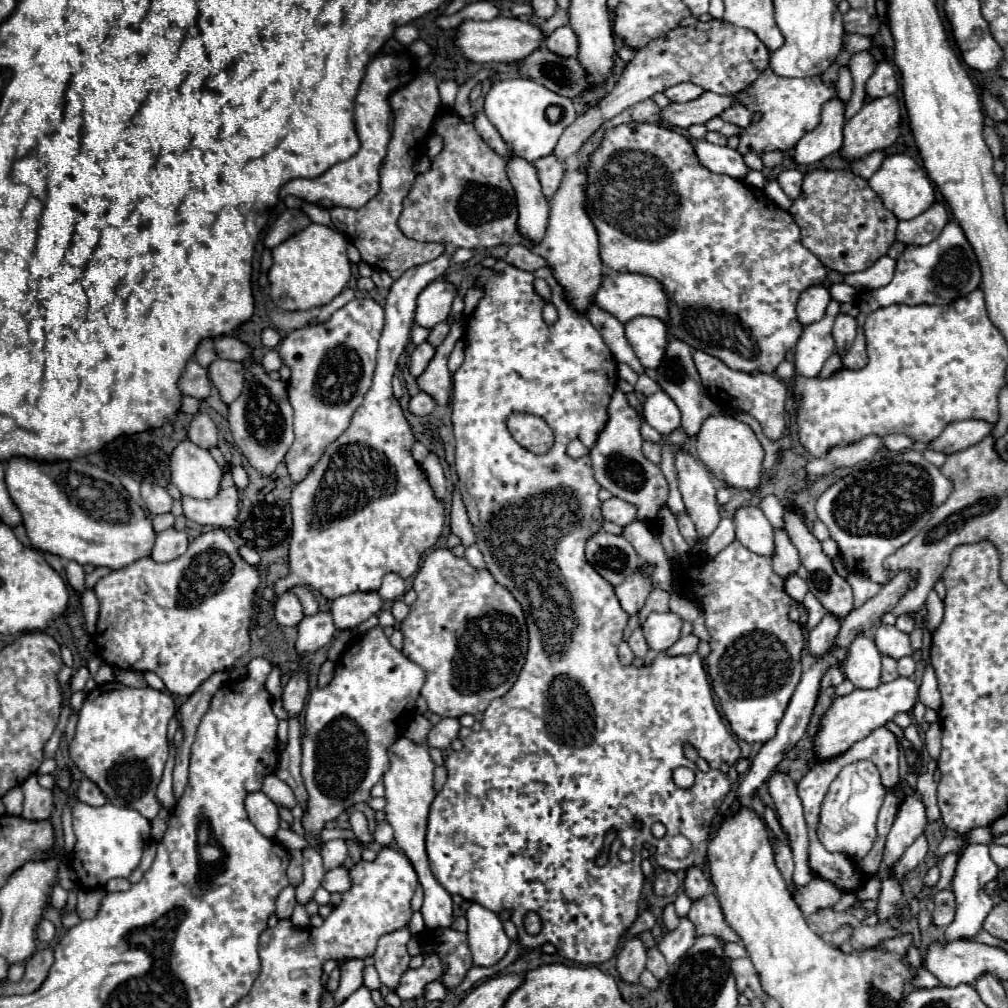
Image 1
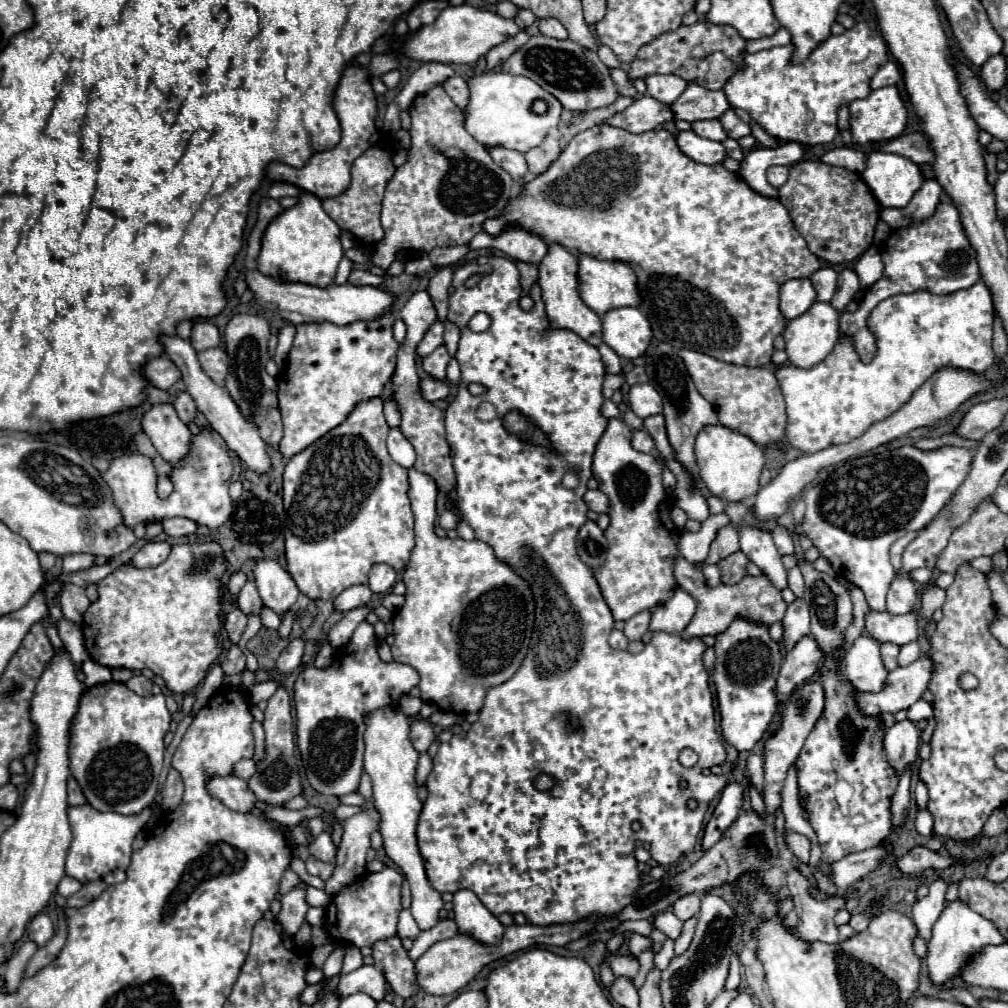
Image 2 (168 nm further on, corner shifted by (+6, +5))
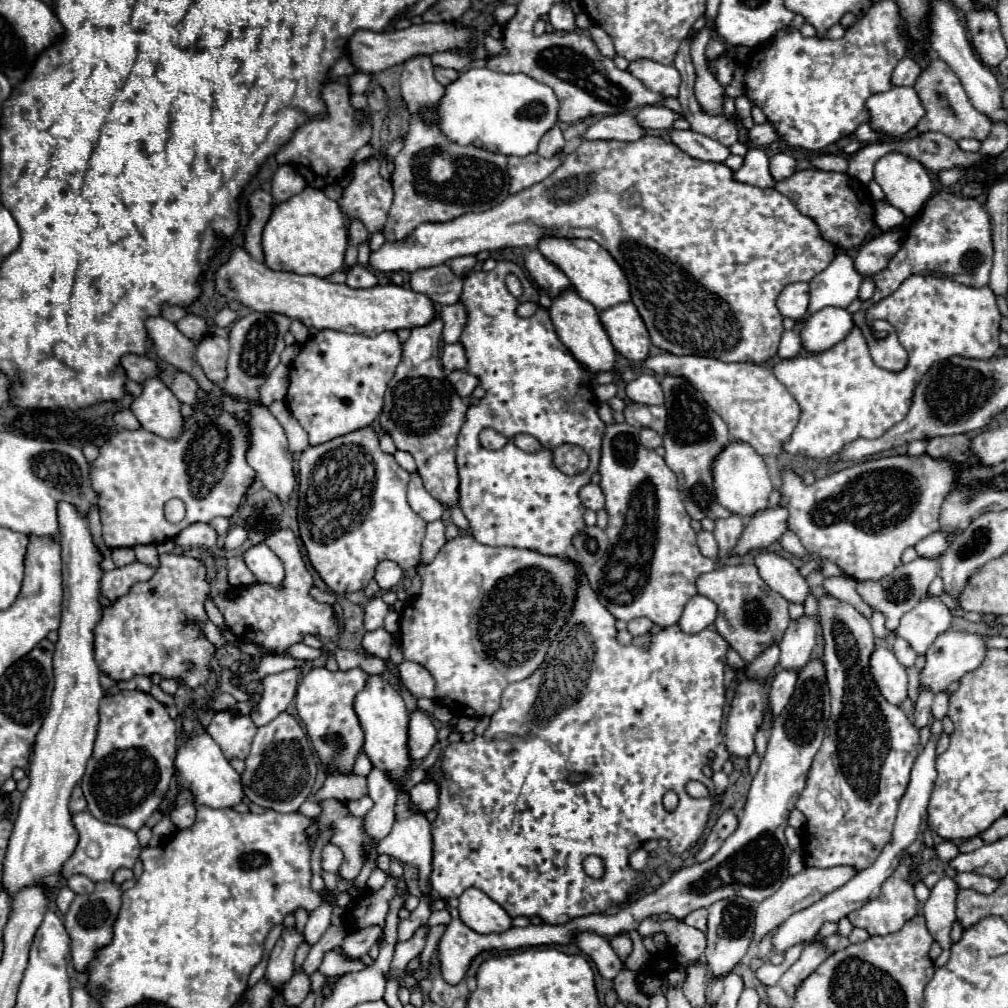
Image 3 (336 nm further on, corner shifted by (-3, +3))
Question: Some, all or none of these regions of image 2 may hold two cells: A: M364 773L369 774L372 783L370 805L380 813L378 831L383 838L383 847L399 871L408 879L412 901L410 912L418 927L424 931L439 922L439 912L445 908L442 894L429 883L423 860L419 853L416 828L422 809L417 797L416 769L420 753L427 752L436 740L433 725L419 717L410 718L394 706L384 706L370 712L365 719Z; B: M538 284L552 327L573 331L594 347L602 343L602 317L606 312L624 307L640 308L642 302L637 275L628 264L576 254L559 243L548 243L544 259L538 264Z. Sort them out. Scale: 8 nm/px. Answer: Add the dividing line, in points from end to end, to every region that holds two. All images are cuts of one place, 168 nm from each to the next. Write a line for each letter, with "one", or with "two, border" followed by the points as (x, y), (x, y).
A: two, border (412, 719), (409, 722), (409, 739), (412, 745), (420, 752)
B: two, border (577, 254), (577, 288), (580, 297), (601, 317)

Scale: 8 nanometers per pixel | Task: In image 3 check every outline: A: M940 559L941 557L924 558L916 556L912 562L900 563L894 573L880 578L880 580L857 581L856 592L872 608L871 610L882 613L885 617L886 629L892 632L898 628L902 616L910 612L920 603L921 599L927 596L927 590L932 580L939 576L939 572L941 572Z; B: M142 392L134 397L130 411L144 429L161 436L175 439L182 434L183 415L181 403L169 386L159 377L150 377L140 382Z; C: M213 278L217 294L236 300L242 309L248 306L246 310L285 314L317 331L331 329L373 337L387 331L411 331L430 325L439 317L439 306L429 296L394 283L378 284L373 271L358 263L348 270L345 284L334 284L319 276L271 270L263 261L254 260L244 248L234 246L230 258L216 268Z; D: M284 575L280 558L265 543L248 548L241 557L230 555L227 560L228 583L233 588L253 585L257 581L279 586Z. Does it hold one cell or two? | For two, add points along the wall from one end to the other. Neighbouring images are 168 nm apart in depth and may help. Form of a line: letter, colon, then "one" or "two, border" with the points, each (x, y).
A: one
B: one
C: two, border (345, 284), (356, 288), (377, 285)
D: two, border (241, 557), (247, 569), (256, 581)

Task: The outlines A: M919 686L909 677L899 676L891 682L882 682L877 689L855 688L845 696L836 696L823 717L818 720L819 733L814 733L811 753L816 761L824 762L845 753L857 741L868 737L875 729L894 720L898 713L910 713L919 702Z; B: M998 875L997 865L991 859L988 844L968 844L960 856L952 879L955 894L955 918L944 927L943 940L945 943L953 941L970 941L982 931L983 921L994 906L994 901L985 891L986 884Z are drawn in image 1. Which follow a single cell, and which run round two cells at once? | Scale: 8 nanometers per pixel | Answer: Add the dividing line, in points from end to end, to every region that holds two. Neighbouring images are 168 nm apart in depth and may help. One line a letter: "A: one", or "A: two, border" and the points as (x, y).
A: one
B: one

